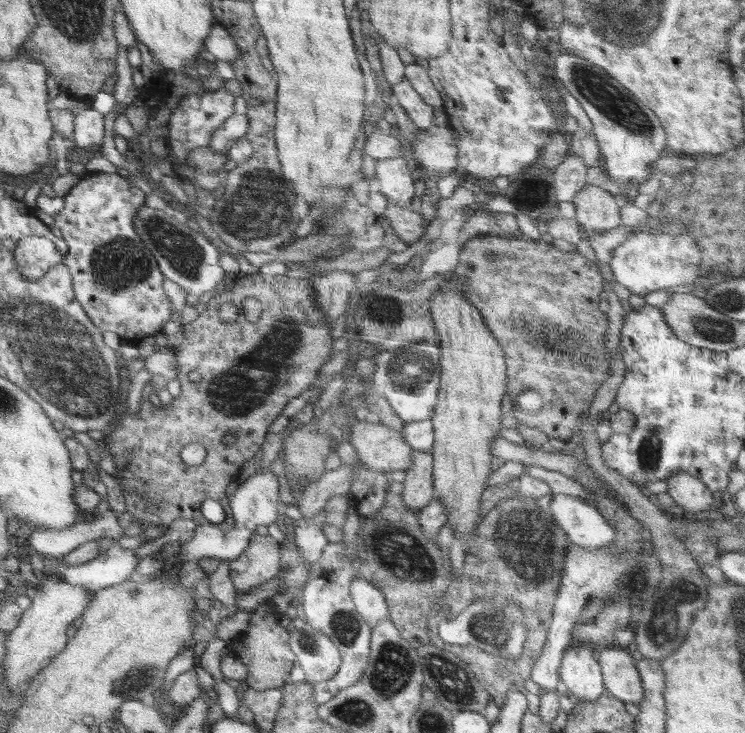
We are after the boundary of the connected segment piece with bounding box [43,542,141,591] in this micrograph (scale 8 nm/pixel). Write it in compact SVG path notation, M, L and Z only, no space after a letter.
M113 542L106 553L78 566L64 564L63 559L58 557L44 555L43 558L48 574L59 573L71 586L96 591L127 581L141 562L134 549L122 548L117 542Z

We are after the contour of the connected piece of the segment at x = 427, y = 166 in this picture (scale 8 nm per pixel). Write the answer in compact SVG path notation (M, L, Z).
M446 126L420 129L413 140L412 155L422 165L424 174L443 178L448 172L460 171L456 140Z

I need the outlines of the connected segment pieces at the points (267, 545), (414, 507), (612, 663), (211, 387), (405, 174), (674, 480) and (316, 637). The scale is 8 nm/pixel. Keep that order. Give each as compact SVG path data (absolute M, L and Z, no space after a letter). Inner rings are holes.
M253 533L246 550L238 558L232 559L228 563L235 596L242 596L242 594L250 592L252 588L264 585L279 574L280 543L270 535L262 536Z
M413 450L411 460L413 466L406 471L401 498L407 510L419 513L436 498L432 477L433 457L427 451Z
M610 646L597 650L597 661L601 666L605 690L611 692L623 703L644 700L644 687L642 679L636 668L636 660L632 658L629 650L617 646Z
M261 272L244 274L237 277L230 290L225 292L220 289L215 298L206 298L206 310L184 326L184 344L172 348L178 361L180 394L173 398L170 404L160 408L152 405L149 400L142 400L137 413L126 412L120 416L120 420L114 422L117 427L104 436L109 454L128 455L128 463L122 470L116 467L117 475L114 475L114 478L124 491L126 512L138 519L134 532L142 538L142 544L150 541L145 535L150 524L159 525L163 534L166 534L167 530L170 530L170 524L178 519L193 520L196 526L208 524L208 520L200 513L204 500L220 502L226 517L224 521L216 524L218 528L230 530L234 527L235 519L226 494L227 486L237 480L244 462L255 457L272 422L280 416L287 402L304 395L318 376L318 370L330 359L334 344L334 326L331 323L330 318L314 304L314 289L307 278L295 279L282 274L272 276ZM250 297L258 298L262 302L264 312L260 320L248 322L246 318L242 318L242 312L228 324L220 319L218 306L221 303L232 302L242 310L242 301ZM192 370L200 374L199 382L188 378ZM226 435L234 435L236 442L231 446L225 444L223 439ZM193 443L200 443L208 455L202 465L188 467L179 455L183 447Z
M386 158L375 162L375 176L372 184L389 203L410 207L414 195L414 179L406 165L406 160Z
M677 471L664 482L666 482L668 488L667 494L674 500L677 506L684 509L687 517L703 518L704 512L715 506L714 496L709 488L688 474Z
M306 624L303 628L290 628L289 645L302 668L306 681L330 680L341 664L340 651L326 634Z

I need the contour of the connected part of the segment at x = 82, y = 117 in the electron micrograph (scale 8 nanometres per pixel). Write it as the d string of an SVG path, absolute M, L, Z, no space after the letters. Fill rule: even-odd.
M91 106L75 113L73 125L76 147L97 148L104 142L104 115Z

